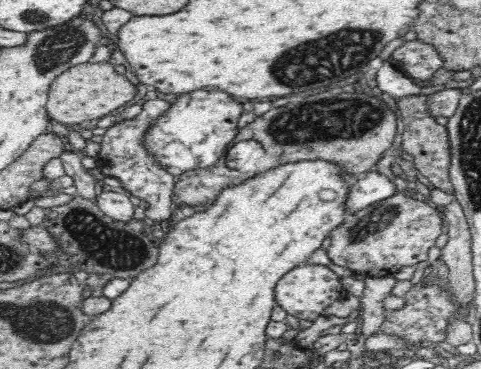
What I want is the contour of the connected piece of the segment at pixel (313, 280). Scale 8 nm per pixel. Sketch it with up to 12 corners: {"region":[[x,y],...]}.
{"region":[[324,265],[299,266],[275,303],[303,325],[349,294]]}

